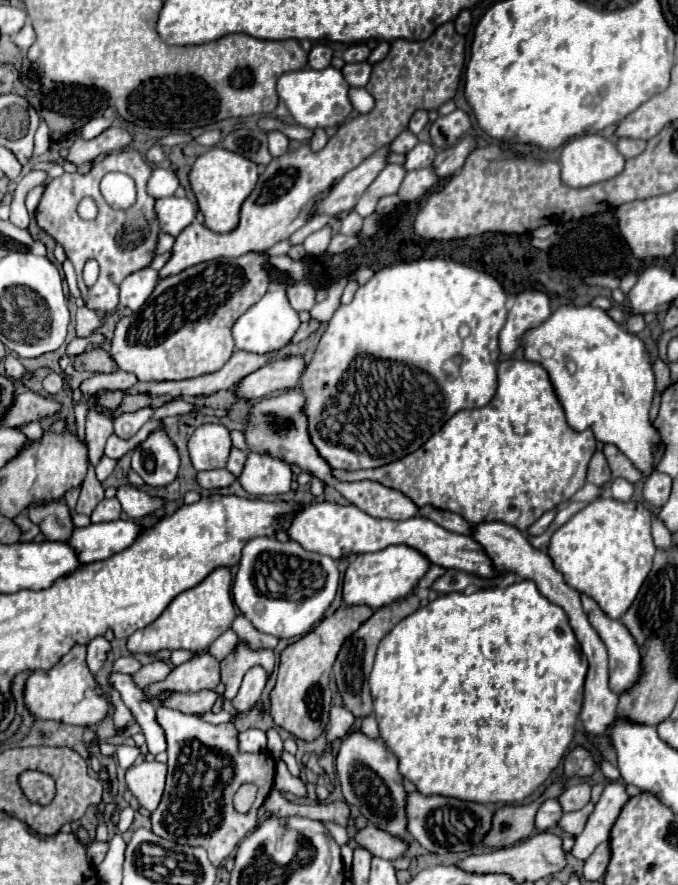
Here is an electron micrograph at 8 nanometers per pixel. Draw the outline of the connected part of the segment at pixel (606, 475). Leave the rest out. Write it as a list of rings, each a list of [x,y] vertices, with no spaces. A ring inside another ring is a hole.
[[[603,452],[593,454],[593,458],[589,462],[589,470],[587,470],[587,482],[595,484],[595,486],[605,486],[611,482],[611,470],[607,466]]]

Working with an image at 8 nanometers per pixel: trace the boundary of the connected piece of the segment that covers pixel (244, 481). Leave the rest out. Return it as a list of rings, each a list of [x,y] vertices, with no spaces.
[[[251,452],[247,456],[247,464],[239,476],[239,482],[249,494],[255,496],[285,494],[291,490],[291,468],[283,464],[283,460]]]

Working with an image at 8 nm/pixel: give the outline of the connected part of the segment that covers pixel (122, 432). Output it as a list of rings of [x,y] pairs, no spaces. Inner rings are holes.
[[[143,408],[143,410],[137,410],[133,414],[121,414],[119,420],[115,422],[115,434],[123,440],[129,440],[133,434],[139,432],[139,428],[155,414],[155,410],[151,408]]]

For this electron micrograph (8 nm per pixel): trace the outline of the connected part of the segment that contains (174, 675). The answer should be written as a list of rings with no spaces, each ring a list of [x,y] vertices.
[[[197,650],[197,652],[193,652],[193,656],[185,664],[175,666],[173,672],[163,682],[155,682],[155,684],[147,686],[145,694],[149,698],[153,698],[155,694],[159,694],[163,690],[169,690],[169,692],[197,692],[197,690],[205,690],[205,688],[217,688],[219,682],[221,682],[219,680],[219,660],[213,658],[209,654],[209,650]]]

